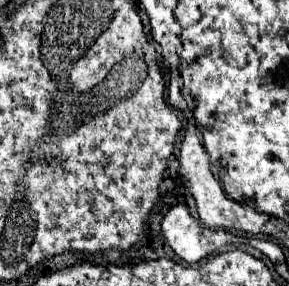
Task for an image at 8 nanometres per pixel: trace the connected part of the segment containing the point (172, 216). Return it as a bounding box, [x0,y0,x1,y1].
[162,204,232,264]

